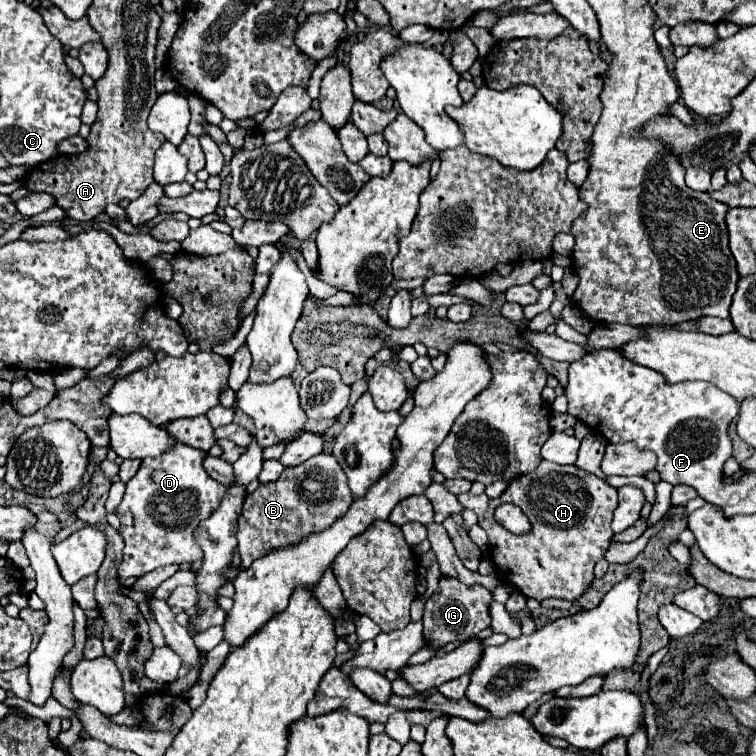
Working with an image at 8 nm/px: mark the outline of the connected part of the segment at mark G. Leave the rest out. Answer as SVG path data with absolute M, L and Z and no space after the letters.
M442 577L438 591L426 601L424 605L424 641L428 649L442 649L444 645L452 641L468 641L476 637L480 631L488 629L490 619L490 603L492 603L492 591L488 591L482 585L466 587L462 581L452 577Z

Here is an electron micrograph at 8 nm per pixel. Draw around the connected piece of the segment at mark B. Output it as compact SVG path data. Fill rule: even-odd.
M322 453L322 473L320 467L312 469L306 463L286 467L278 481L260 485L246 497L242 519L238 519L238 553L242 557L242 567L248 569L258 557L268 555L274 549L298 545L308 535L328 529L348 511L352 501L354 497L348 487L346 473L334 455Z

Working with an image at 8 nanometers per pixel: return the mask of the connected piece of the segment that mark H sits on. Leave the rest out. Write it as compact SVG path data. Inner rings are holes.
M542 461L530 475L522 475L522 479L514 479L514 483L510 483L508 489L502 493L502 497L498 497L498 499L490 499L484 493L478 497L472 493L462 493L458 499L466 509L476 511L478 523L486 529L492 561L500 569L500 571L496 571L500 581L504 581L504 583L508 581L510 585L520 589L526 597L532 597L538 601L544 601L550 597L576 601L576 599L580 599L580 595L584 595L588 591L588 587L594 581L594 565L598 563L598 559L604 557L604 553L610 547L610 541L614 535L610 531L610 519L618 505L616 489L610 487L604 479L598 479L596 475L592 475L576 465L556 465L550 461ZM502 503L514 503L524 511L524 515L532 523L532 531L528 535L518 537L496 523L494 509Z

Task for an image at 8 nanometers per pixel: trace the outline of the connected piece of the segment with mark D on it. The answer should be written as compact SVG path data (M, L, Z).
M180 443L166 455L142 459L138 473L128 481L126 493L114 511L120 519L118 533L126 543L124 559L120 563L122 579L140 577L170 563L182 565L202 559L202 551L194 543L192 531L210 515L210 511L218 509L222 491L226 491L222 483L204 471L204 457L204 451Z

